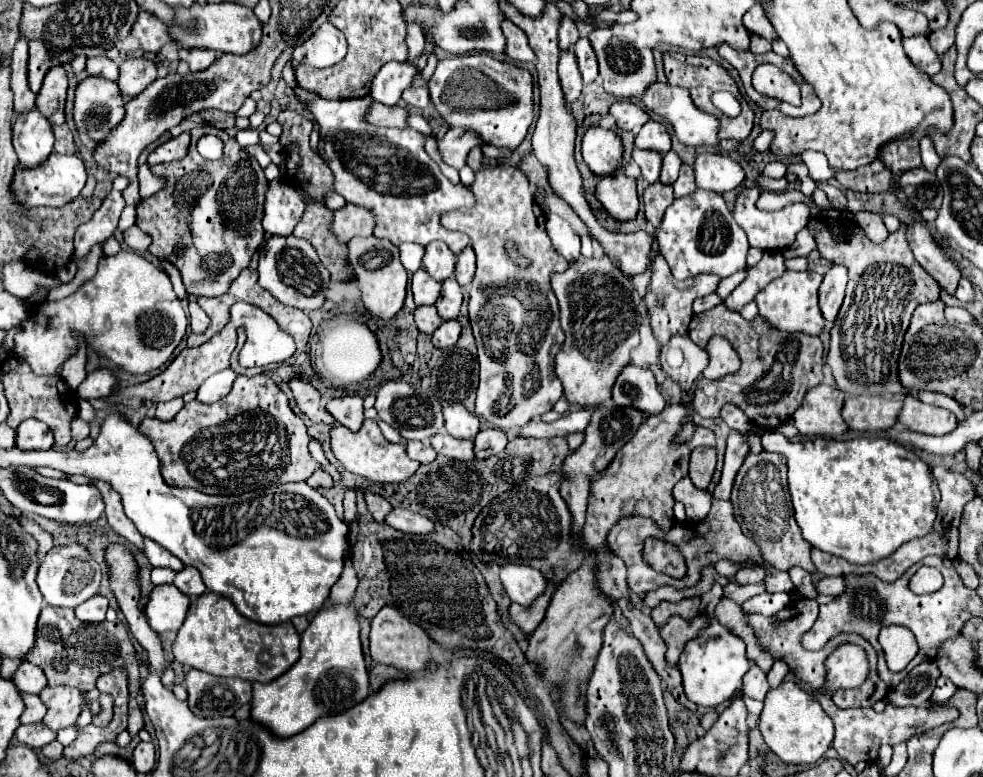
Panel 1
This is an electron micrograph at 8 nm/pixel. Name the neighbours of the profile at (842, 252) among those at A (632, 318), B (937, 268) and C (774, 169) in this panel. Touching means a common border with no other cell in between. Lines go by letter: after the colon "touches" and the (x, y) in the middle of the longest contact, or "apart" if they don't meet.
A: apart
B: touches (919, 262)
C: apart

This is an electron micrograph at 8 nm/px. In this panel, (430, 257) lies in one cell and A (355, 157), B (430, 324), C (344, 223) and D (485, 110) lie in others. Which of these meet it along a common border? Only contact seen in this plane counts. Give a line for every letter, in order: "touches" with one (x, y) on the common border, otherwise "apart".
A: touches (445, 243)
B: apart
C: apart
D: apart

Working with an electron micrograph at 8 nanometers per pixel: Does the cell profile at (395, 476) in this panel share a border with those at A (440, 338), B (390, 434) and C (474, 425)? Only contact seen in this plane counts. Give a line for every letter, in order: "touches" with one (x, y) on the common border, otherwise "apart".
A: apart
B: touches (385, 437)
C: apart

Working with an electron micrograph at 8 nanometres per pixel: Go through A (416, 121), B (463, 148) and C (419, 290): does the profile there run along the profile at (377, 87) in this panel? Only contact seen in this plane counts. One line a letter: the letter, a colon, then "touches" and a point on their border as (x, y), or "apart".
A: apart
B: apart
C: apart

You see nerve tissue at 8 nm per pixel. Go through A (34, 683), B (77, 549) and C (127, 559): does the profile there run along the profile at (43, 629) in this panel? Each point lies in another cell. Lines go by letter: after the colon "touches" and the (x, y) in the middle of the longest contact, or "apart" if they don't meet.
A: touches (40, 668)
B: touches (60, 606)
C: touches (128, 630)

